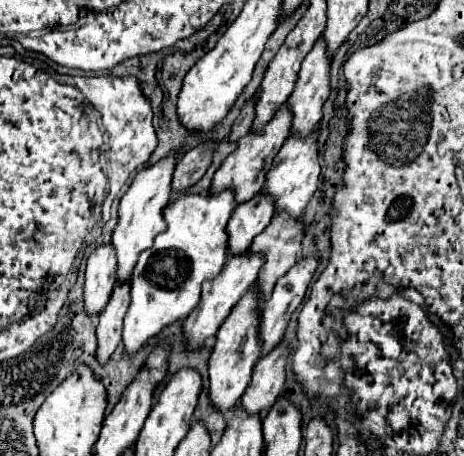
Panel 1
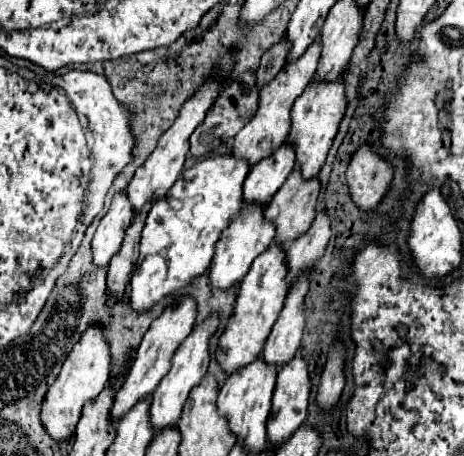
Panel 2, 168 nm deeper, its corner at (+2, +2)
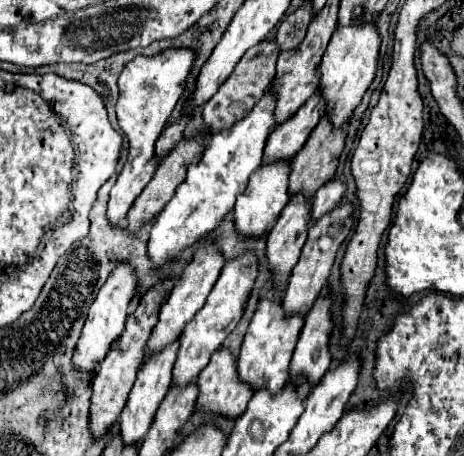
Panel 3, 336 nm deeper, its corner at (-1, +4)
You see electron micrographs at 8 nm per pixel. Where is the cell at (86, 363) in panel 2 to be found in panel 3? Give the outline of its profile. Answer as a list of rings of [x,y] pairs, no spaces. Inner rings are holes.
[[[120,263],[108,277],[108,281],[102,285],[96,301],[92,303],[90,311],[88,311],[88,319],[84,323],[80,341],[74,349],[74,357],[72,357],[72,365],[78,373],[84,375],[94,375],[100,367],[100,363],[104,361],[104,357],[112,351],[114,341],[122,335],[124,331],[124,323],[126,323],[126,313],[128,313],[128,305],[134,297],[134,287],[136,287],[136,277],[132,267],[128,267],[126,263]]]

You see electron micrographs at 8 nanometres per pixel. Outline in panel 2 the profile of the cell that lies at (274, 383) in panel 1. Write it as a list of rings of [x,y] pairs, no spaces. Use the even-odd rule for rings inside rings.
[[[309,275],[305,279],[297,279],[287,293],[285,305],[265,341],[263,359],[267,363],[285,365],[289,359],[295,357],[303,329],[305,329],[305,295],[309,291]]]

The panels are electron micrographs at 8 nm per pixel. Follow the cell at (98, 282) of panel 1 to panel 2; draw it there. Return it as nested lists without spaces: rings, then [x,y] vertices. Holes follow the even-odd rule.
[[[119,191],[113,195],[111,207],[101,219],[95,237],[93,237],[93,261],[99,267],[109,265],[111,257],[119,251],[125,227],[129,227],[133,219],[133,207],[127,199],[125,191]]]

